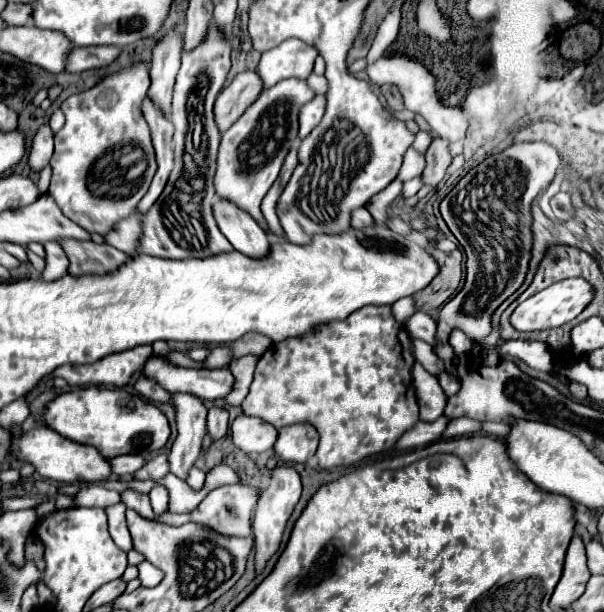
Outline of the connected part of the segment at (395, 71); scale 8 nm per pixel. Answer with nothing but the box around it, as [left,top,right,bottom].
[368,56,468,142]

